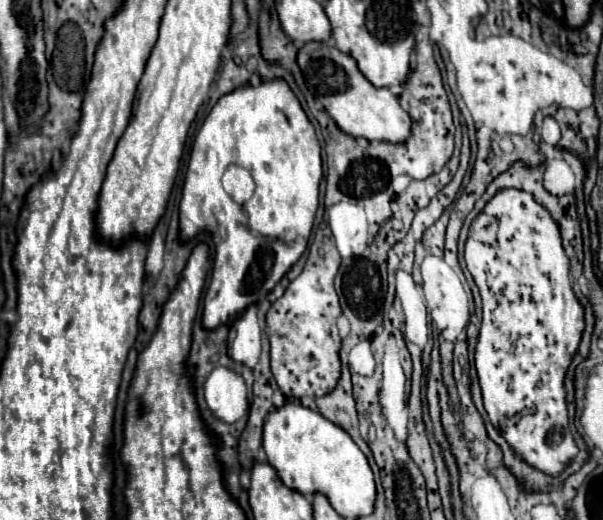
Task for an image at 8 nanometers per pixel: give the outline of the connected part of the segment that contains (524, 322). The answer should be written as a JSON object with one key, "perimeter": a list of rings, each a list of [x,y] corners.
{"perimeter":[[[506,189],[504,193],[496,193],[484,211],[496,217],[500,225],[498,243],[496,247],[490,247],[468,237],[464,251],[468,271],[480,289],[484,305],[482,327],[476,345],[476,369],[484,407],[492,425],[504,433],[506,441],[524,461],[548,475],[558,475],[578,453],[568,427],[564,375],[584,331],[584,309],[572,293],[568,277],[570,261],[566,253],[562,253],[558,225],[554,225],[554,219],[550,213],[546,213],[546,209],[542,209],[542,205],[534,203],[530,193]]]}

